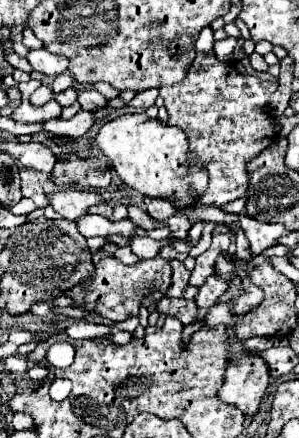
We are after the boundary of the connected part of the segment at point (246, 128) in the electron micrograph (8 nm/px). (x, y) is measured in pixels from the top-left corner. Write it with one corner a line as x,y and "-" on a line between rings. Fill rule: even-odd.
199,52
189,68
189,74
183,82
173,86
161,86
159,96
165,100
165,108
169,112
169,124
179,126
189,138
189,150
193,150
193,158
205,166
209,172
209,186
201,198
197,198
199,206
215,206
221,208
241,196
245,196
249,188
247,162
253,160
261,150
269,148
277,140
275,122
267,112
267,100
277,90
277,82
263,82
255,76
237,72
233,62
221,62
215,52

